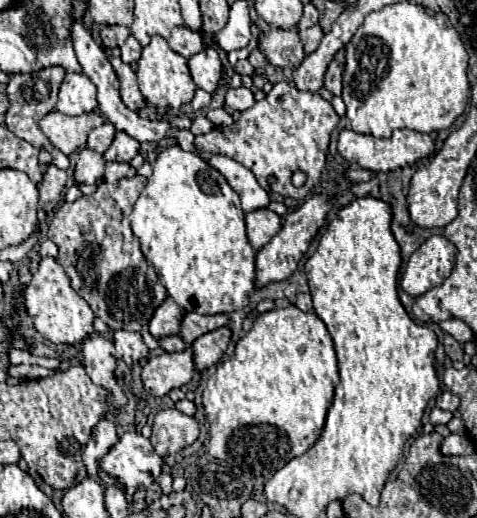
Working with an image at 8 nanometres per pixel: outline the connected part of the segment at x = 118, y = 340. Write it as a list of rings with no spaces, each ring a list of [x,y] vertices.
[[[117,330],[113,336],[117,356],[123,358],[127,366],[133,366],[137,362],[143,362],[149,356],[149,348],[145,346],[143,338],[139,332],[127,332],[127,330]]]

